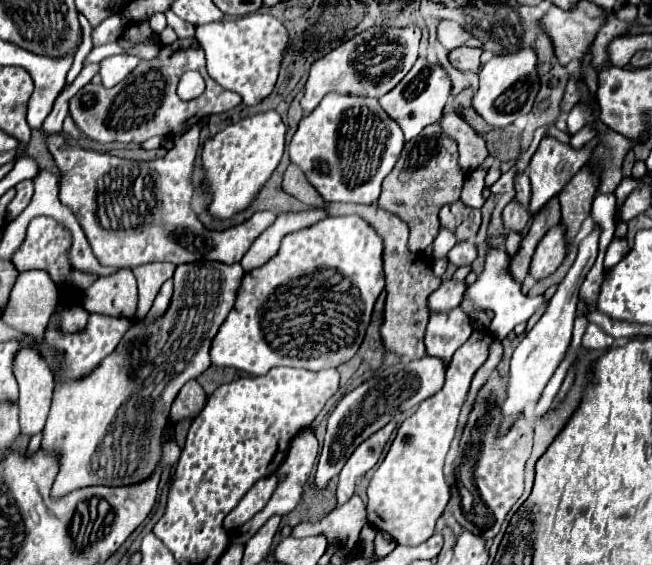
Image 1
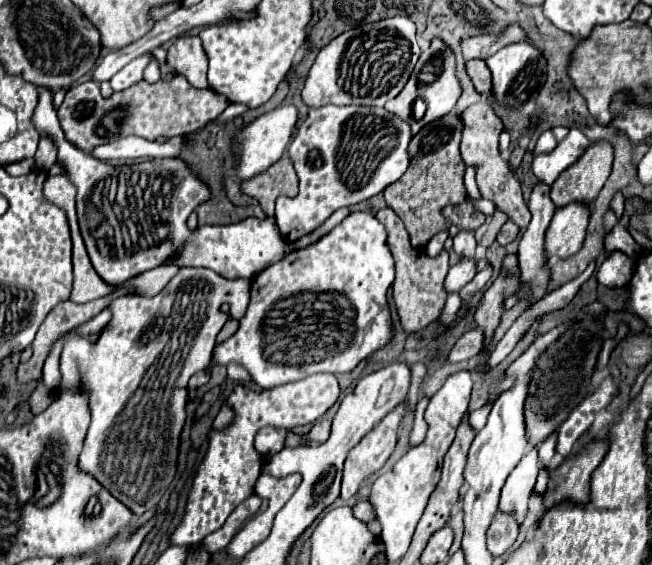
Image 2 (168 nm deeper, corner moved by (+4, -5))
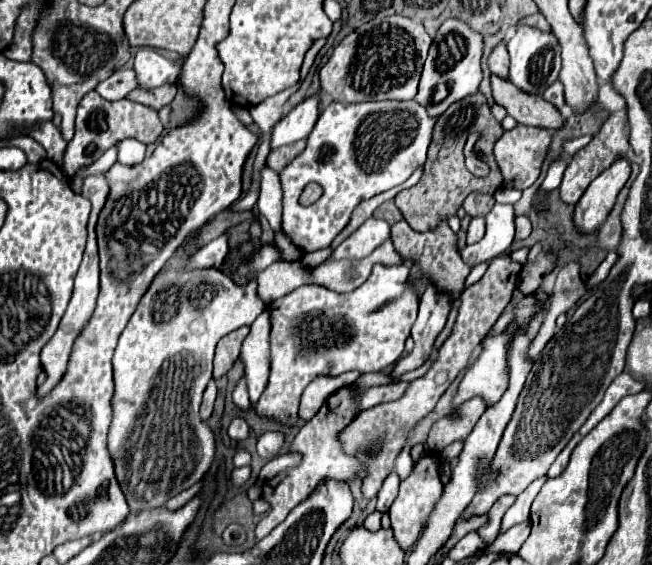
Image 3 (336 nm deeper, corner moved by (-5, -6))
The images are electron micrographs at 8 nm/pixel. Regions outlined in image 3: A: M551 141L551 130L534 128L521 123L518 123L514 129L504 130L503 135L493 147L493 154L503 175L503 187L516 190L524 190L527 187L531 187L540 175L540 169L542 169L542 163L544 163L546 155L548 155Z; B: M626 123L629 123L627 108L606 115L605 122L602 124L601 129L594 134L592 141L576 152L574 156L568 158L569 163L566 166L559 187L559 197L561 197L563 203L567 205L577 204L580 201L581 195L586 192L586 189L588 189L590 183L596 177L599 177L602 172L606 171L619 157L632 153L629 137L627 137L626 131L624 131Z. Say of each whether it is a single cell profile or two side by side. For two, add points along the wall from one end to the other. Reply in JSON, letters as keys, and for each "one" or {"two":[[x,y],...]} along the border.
{"A":"one","B":"one"}

